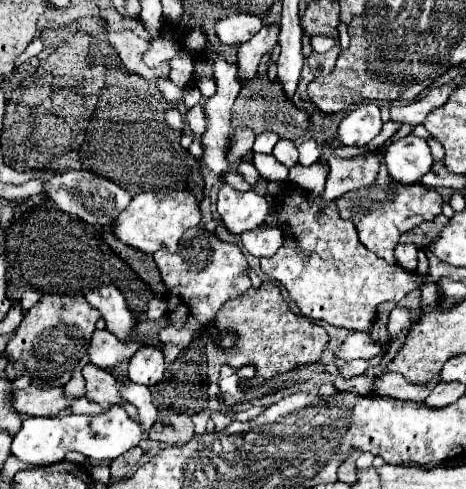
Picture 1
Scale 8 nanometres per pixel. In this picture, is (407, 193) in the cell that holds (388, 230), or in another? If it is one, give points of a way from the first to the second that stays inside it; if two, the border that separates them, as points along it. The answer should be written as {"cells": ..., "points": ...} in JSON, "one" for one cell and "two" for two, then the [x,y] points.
{"cells":"one","points":[[388,224]]}

